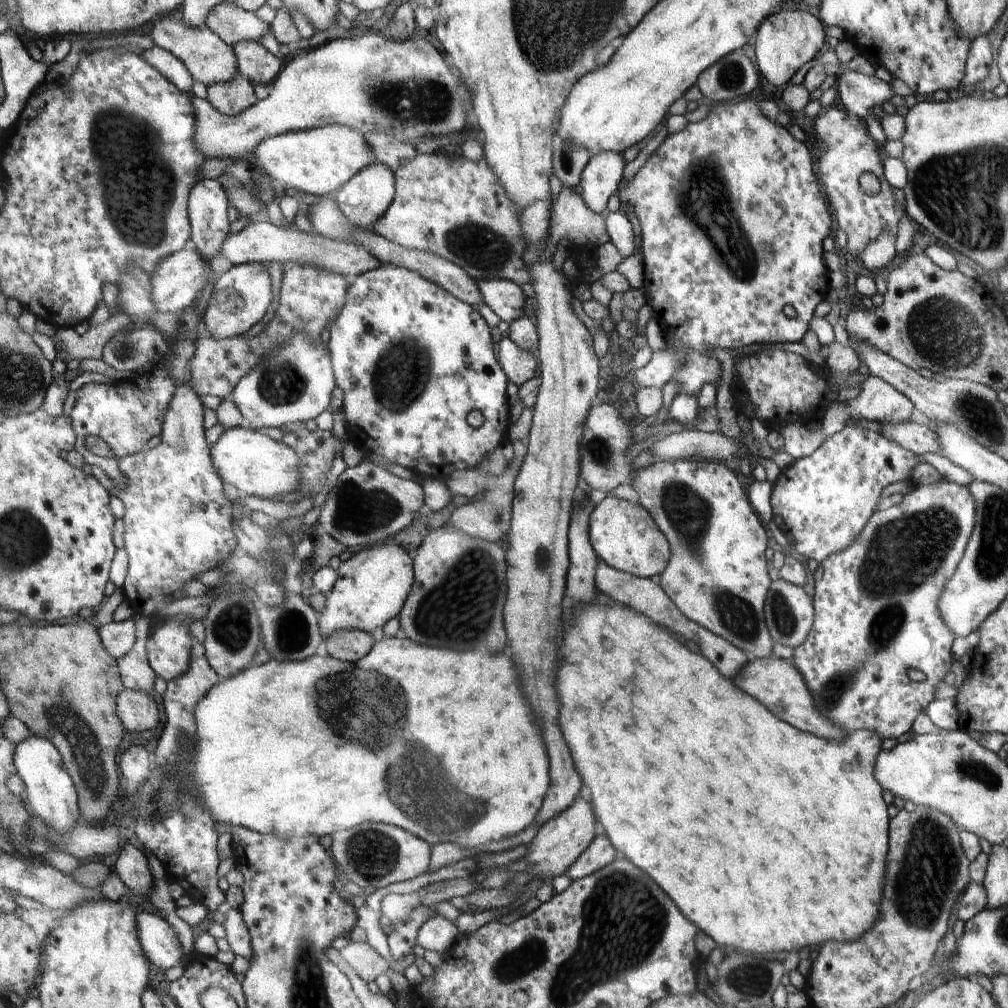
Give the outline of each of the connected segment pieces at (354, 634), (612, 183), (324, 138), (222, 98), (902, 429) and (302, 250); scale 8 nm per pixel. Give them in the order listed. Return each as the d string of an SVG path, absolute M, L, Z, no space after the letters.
M336 630L324 639L328 654L341 661L352 663L363 658L372 649L371 634L363 630Z
M600 152L584 167L581 198L592 212L602 214L606 210L608 198L618 191L622 182L625 164L624 156L618 152Z
M339 124L266 138L264 142L260 142L260 146L256 146L250 158L246 158L246 162L264 168L271 179L285 189L295 188L321 197L336 193L343 184L360 170L370 166L374 160L374 154L365 137L352 127Z
M242 73L234 76L232 82L212 84L208 87L208 93L210 102L226 116L243 113L250 106L254 106L257 101L250 82Z
M914 421L883 425L884 437L892 440L896 446L902 446L910 450L912 454L935 453L944 456L944 452L940 450L938 434L929 425L918 424Z
M250 222L241 232L228 237L228 240L224 242L222 255L234 265L260 264L268 260L296 262L296 264L312 264L348 278L352 278L353 274L361 275L384 265L384 262L380 262L380 258L372 256L366 248L358 244L346 244L324 238L316 233L305 233L298 229L295 223L294 226L285 229L268 222Z

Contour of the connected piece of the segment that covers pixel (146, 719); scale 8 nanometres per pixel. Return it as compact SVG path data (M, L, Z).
M124 689L119 696L118 714L127 732L144 732L160 726L162 710L154 696L140 690Z

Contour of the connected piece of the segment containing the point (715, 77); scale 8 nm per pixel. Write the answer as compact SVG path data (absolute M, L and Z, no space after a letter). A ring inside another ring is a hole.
M744 49L734 50L720 58L696 82L702 96L714 102L726 102L748 96L760 82L758 68L744 54Z

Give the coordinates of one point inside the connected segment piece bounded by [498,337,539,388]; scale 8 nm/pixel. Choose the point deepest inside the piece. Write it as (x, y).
(520, 366)

